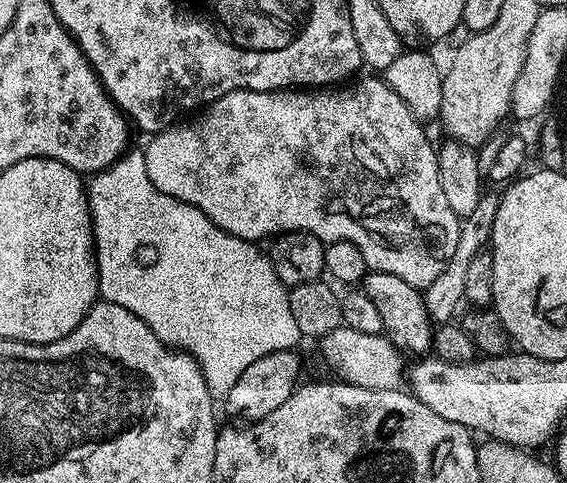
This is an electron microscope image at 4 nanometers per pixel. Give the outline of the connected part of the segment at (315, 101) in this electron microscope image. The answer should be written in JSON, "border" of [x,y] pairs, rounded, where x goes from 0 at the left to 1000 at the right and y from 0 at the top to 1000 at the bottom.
{"border":[[[674,161],[640,164],[635,172],[617,176],[578,176],[568,184],[501,184],[496,188],[406,188],[349,234],[339,236],[332,255],[310,251],[287,271],[275,271],[265,282],[259,304],[250,306],[256,325],[256,358],[263,358],[263,375],[284,400],[298,408],[312,408],[312,416],[340,422],[376,466],[397,474],[397,482],[411,482],[411,491],[441,495],[444,499],[471,499],[501,478],[541,478],[559,489],[571,505],[587,499],[623,499],[637,526],[644,530],[649,555],[656,561],[677,561],[707,573],[707,582],[721,582],[721,590],[735,596],[755,594],[765,582],[792,532],[806,516],[806,482],[810,480],[811,447],[792,433],[792,414],[778,391],[778,366],[771,342],[771,313],[753,290],[746,273],[748,257],[732,246],[728,234],[707,205],[677,170]]]}

